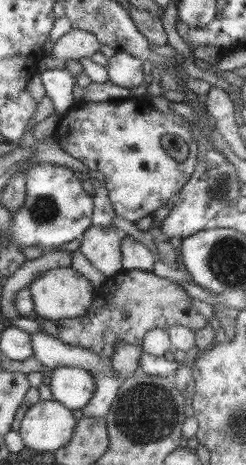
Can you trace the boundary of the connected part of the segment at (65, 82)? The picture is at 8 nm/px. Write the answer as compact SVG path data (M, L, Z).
M49 69L39 75L56 112L66 115L77 104L73 95L76 79L65 69Z

